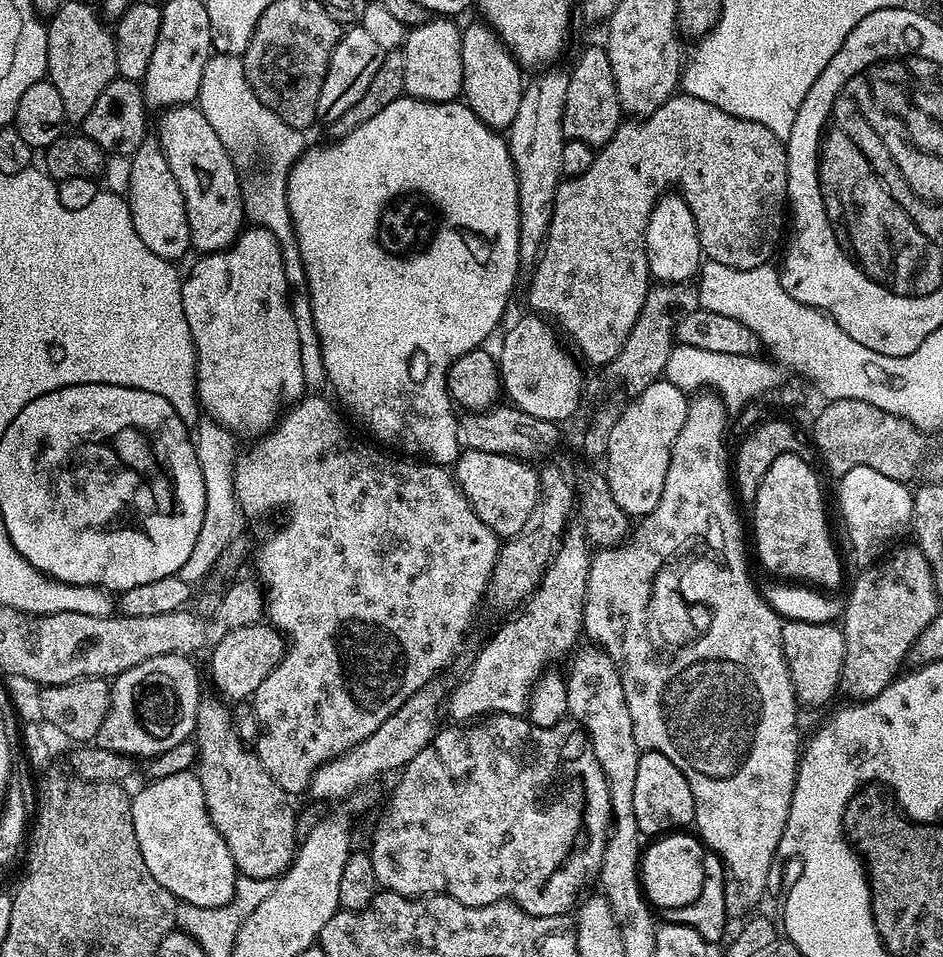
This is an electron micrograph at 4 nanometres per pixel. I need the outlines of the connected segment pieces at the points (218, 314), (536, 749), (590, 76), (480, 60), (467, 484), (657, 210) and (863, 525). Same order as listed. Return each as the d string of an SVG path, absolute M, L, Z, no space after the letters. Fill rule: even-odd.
M248 226L241 231L230 247L223 248L221 252L210 252L201 255L199 259L200 261L192 268L192 277L189 280L187 277L180 286L182 310L186 314L186 322L190 326L190 334L196 347L196 395L200 401L201 409L207 415L209 412L220 423L217 425L221 429L227 430L237 437L240 435L248 436L247 438L256 438L267 432L280 419L285 405L301 399L306 392L304 379L302 378L302 358L298 350L298 326L294 326L294 314L290 303L288 283L282 266L282 254L278 243L267 229Z
M503 714L469 723L467 727L452 727L456 728L441 727L429 744L421 752L414 754L411 762L405 764L399 773L400 781L393 786L392 797L389 798L388 805L385 806L384 813L381 814L380 821L377 822L376 829L372 832L370 855L377 885L389 892L397 892L413 898L429 894L449 896L466 906L486 906L496 904L499 900L507 900L518 905L521 910L531 916L564 916L569 913L577 903L578 897L585 891L583 890L584 876L595 877L600 871L604 843L608 840L612 823L608 783L591 754L584 729L571 718L561 720L552 728L533 728L524 716ZM583 824L584 845L581 846L580 852L572 853L572 847L575 846L576 839L580 836L580 827Z
M607 47L588 48L576 60L576 65L570 68L568 85L566 86L566 106L562 114L562 130L569 140L577 140L579 144L603 146L614 135L622 123L622 109L618 90L614 82L614 70L610 70L610 58Z
M483 22L472 24L461 31L462 42L462 93L463 103L471 108L472 113L497 130L506 130L514 122L514 114L518 114L518 102L522 102L525 73L508 48L500 41L500 37L492 28Z
M469 448L461 451L454 465L454 479L460 493L468 499L474 514L501 538L519 536L533 519L539 496L537 473L531 463L517 460L515 456L486 454L486 450Z
M676 194L661 197L659 203L652 208L648 225L642 237L642 256L646 261L646 272L653 281L661 284L685 284L699 273L702 263L698 226L694 222L694 214L683 197Z
M858 466L845 476L839 477L840 516L844 519L846 536L893 536L899 537L912 522L912 492L902 480L886 478L870 466Z

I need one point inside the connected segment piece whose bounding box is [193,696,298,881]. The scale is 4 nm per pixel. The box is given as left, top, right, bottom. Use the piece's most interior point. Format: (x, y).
(249, 809)

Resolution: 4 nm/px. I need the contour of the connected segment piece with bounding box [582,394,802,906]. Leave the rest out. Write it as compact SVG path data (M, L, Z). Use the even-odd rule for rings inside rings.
M696 394L689 399L688 413L686 414L686 422L682 426L682 430L678 430L678 438L672 447L670 454L670 466L666 470L666 480L662 486L661 497L658 498L658 504L654 506L654 510L650 515L643 517L639 521L640 524L631 529L630 535L623 546L613 548L601 548L591 557L588 565L588 581L586 582L586 594L584 595L584 627L582 629L585 637L589 636L593 645L599 646L610 659L616 663L616 668L620 672L620 681L622 682L622 690L626 694L626 706L630 706L630 722L634 728L634 742L641 750L646 752L657 752L666 758L670 758L670 762L674 762L674 766L678 766L678 770L682 770L682 774L686 778L686 782L690 782L690 794L694 794L694 806L696 807L696 818L694 821L695 831L698 833L699 839L711 851L715 852L726 865L726 872L729 877L736 880L741 888L741 893L750 906L756 906L760 900L760 895L764 892L764 887L768 884L768 875L772 872L772 859L776 856L776 848L781 847L780 839L784 833L786 826L786 818L788 817L788 807L792 801L792 791L796 785L796 765L798 763L798 753L802 748L802 736L800 740L800 732L796 729L796 708L798 709L798 701L796 693L792 689L792 679L789 678L788 667L784 662L784 651L780 642L780 626L782 619L778 613L773 610L767 602L764 601L761 593L758 591L757 585L752 585L752 580L748 577L748 560L744 557L744 540L740 537L740 520L736 517L736 508L732 505L734 501L734 488L730 483L730 452L724 449L724 434L726 438L726 422L724 426L724 416L726 417L726 409L719 399L712 394Z

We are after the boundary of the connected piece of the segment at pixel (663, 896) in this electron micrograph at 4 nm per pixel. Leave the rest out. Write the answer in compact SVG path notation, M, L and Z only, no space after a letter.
M676 830L671 834L661 835L653 839L652 844L643 849L640 857L640 887L644 889L649 905L657 909L681 908L702 890L704 881L704 853L705 845L695 835L687 836L684 830Z

